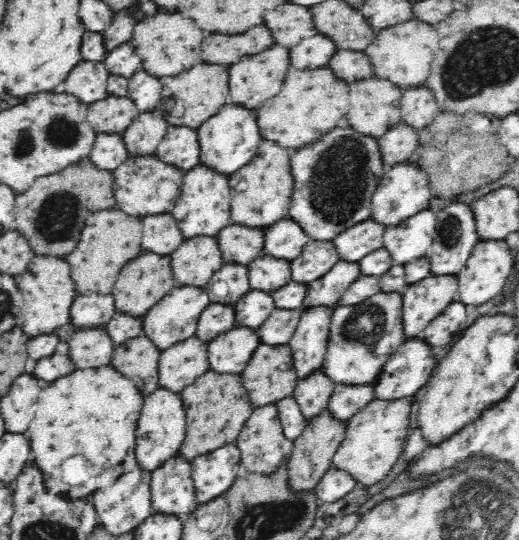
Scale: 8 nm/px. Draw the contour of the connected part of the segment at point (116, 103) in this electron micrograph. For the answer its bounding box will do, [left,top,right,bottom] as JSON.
[87,96,140,134]

